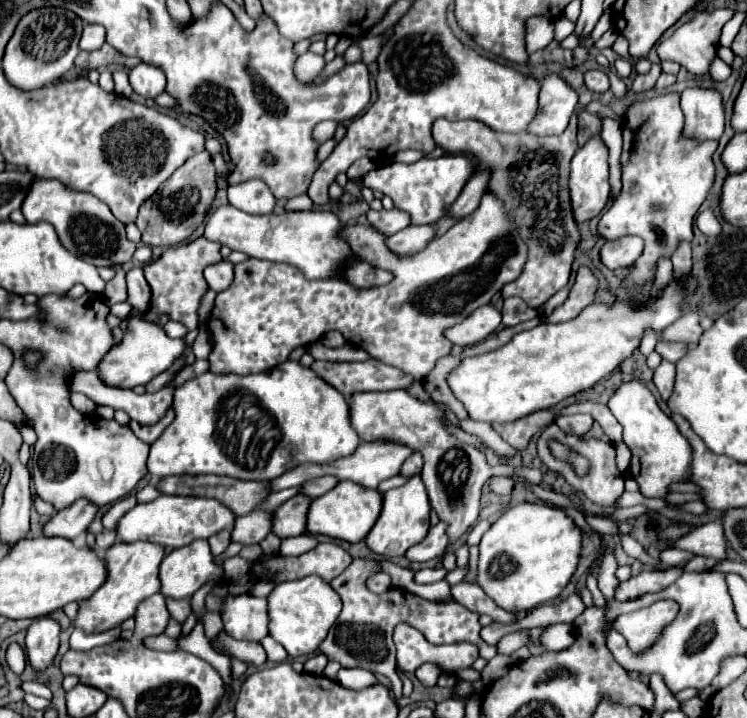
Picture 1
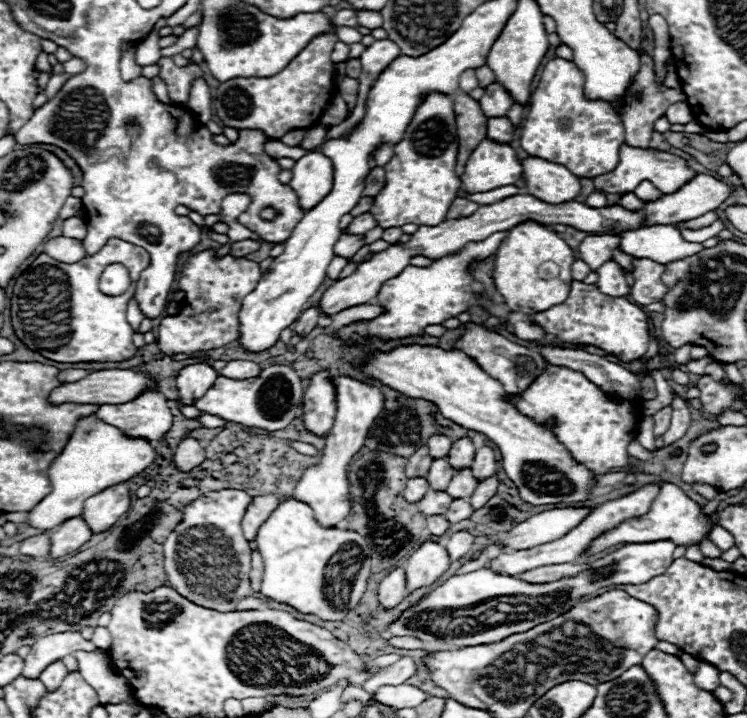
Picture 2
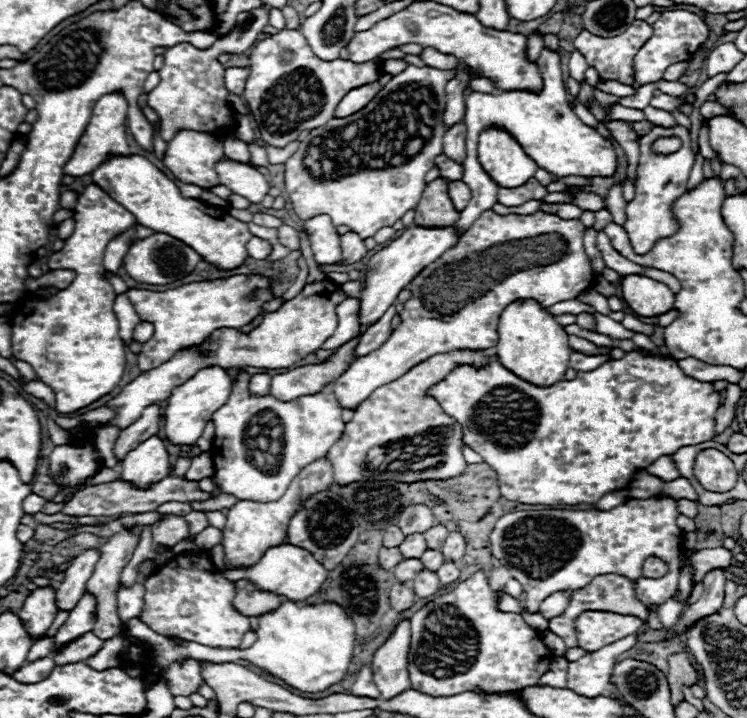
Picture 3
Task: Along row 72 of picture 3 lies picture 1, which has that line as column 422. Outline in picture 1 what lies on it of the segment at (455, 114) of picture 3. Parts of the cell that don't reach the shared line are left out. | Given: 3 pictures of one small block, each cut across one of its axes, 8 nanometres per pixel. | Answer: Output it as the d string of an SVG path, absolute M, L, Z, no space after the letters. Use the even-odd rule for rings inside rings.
M414 452L414 454L404 462L400 474L402 474L402 476L414 476L414 474L418 474L418 472L422 470L422 466L424 466L422 454L420 454L420 452Z

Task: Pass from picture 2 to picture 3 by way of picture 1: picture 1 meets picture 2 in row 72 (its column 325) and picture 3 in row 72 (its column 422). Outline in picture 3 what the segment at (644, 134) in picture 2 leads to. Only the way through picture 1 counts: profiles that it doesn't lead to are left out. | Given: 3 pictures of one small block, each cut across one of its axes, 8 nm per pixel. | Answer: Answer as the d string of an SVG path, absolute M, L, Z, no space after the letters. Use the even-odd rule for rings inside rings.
M634 20L632 26L616 38L600 38L600 36L590 34L588 30L582 30L582 34L574 40L574 48L586 58L589 66L596 68L601 79L632 84L632 58L636 56L640 46L644 46L650 34L652 34L650 24L646 24L644 20Z

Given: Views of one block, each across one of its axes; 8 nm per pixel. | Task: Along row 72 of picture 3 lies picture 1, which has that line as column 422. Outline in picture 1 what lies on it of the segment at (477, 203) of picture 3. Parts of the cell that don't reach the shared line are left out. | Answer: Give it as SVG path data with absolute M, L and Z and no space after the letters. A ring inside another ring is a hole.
M438 522L436 526L430 528L428 536L420 544L408 548L406 558L410 562L426 562L426 560L432 560L432 558L440 558L446 552L446 546L448 546L446 524Z

